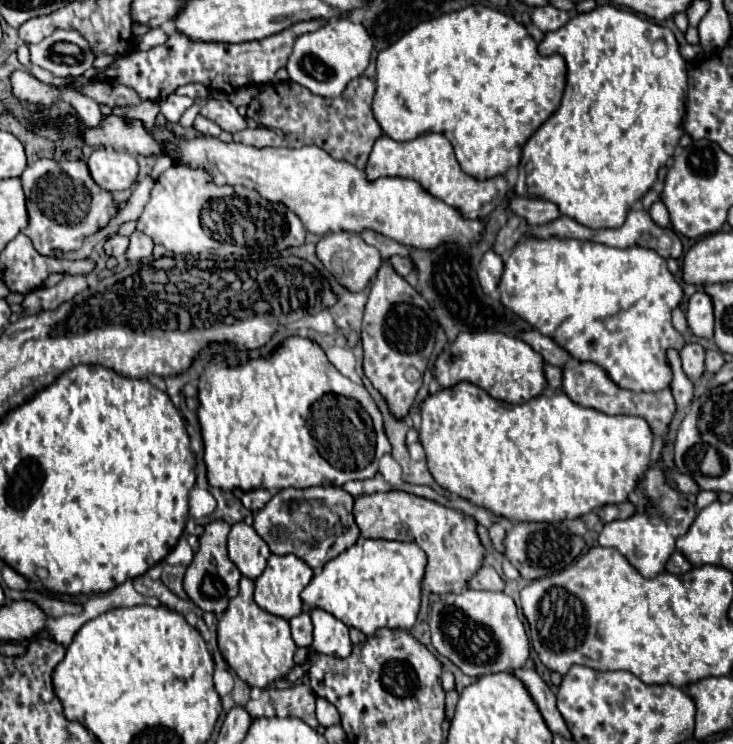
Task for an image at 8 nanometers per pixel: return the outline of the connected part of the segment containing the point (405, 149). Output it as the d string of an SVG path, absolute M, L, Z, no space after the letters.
M434 132L422 134L416 140L408 140L408 142L396 142L388 136L378 138L366 166L366 176L368 180L376 180L380 176L400 176L400 178L416 180L426 192L440 198L448 206L458 208L466 218L488 216L496 206L502 204L508 192L508 182L504 176L478 180L462 172L458 160L454 158L450 140L444 134L434 134Z

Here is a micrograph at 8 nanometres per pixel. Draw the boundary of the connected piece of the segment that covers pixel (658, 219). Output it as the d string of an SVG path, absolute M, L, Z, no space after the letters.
M654 202L652 208L650 208L650 214L652 214L652 220L658 226L662 226L662 228L668 226L668 210L666 210L666 206L662 202Z

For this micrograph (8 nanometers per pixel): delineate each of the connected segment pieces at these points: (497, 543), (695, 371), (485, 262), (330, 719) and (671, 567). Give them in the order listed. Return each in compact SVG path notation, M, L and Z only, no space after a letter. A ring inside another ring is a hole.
M494 522L494 524L488 528L488 532L490 532L490 538L492 538L492 542L494 542L494 548L500 550L500 552L504 552L504 546L502 546L504 534L506 534L504 524L502 524L502 522Z
M690 342L680 350L680 358L682 358L682 368L686 372L686 376L694 382L704 374L704 354L706 350L698 344L698 342Z
M488 250L482 256L482 262L478 266L478 280L480 280L482 290L486 290L486 294L496 290L496 286L500 282L500 276L502 276L502 270L504 270L502 258L498 254L494 254L492 250Z
M316 698L316 716L318 716L318 722L320 726L332 726L332 724L338 724L340 722L340 714L336 710L334 704L330 704L326 698Z
M674 552L674 554L670 556L668 564L666 564L666 570L668 570L670 574L684 574L684 572L688 572L690 568L692 568L692 564L688 562L688 558L686 558L682 552Z

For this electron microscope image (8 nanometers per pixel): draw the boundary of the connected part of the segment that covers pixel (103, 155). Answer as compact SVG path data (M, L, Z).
M98 148L88 158L88 170L94 182L104 190L126 190L138 176L136 158L114 148Z

